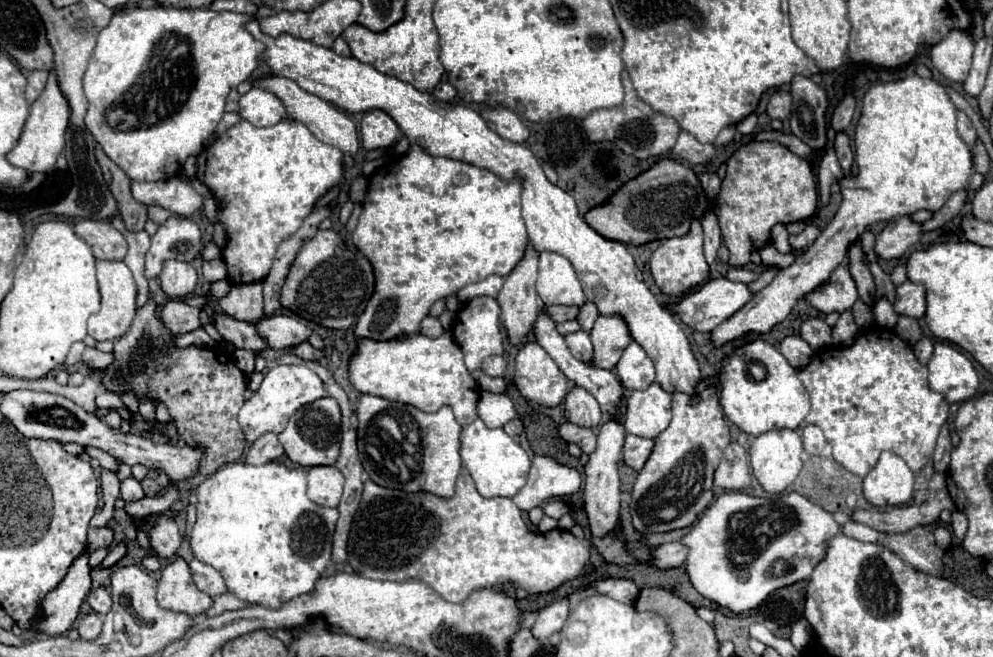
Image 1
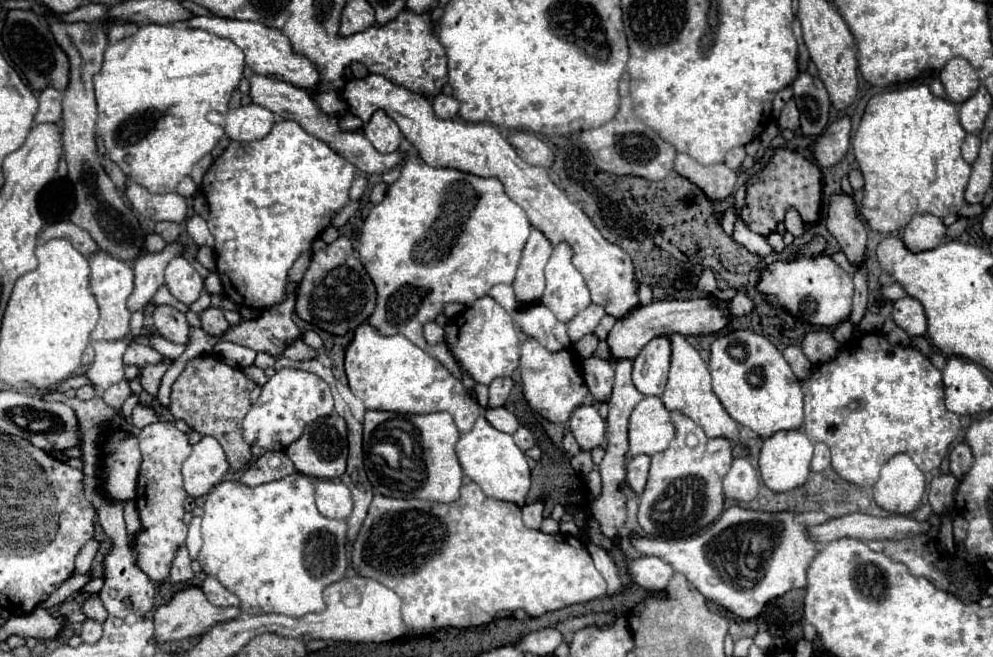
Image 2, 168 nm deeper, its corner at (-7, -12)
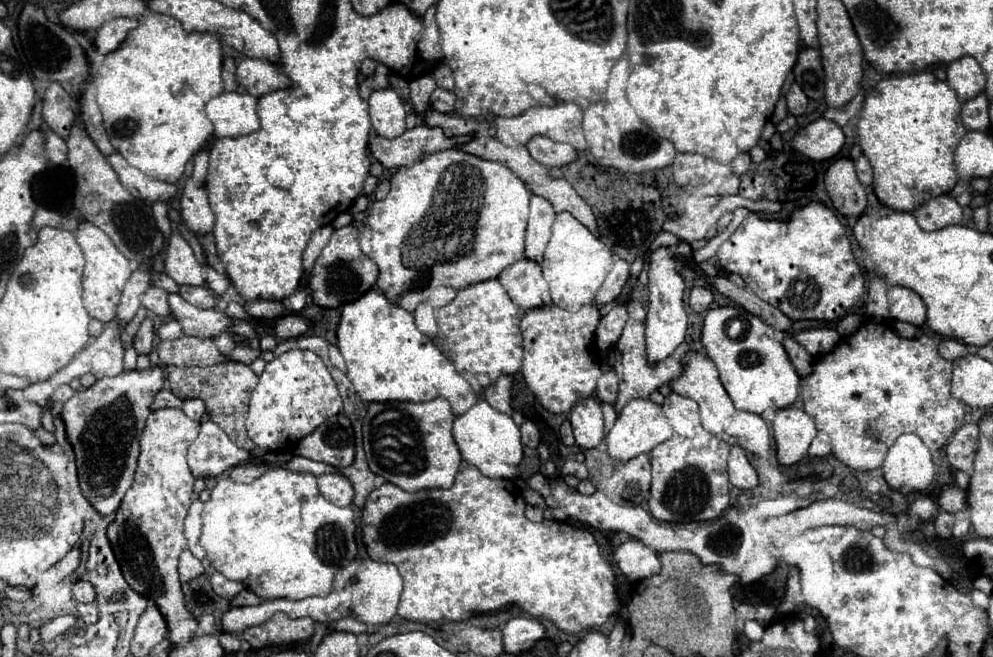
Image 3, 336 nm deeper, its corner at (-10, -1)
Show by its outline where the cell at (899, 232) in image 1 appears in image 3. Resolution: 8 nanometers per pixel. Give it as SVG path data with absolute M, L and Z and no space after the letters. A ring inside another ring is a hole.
M940 195L930 199L922 207L918 207L914 215L924 231L936 231L936 229L944 229L948 225L960 223L963 219L963 209L954 197Z

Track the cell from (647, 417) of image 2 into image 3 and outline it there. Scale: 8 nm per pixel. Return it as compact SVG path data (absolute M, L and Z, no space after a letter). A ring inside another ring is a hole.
M634 399L630 401L618 415L614 427L606 435L606 449L614 461L630 461L640 453L650 453L656 445L670 439L672 427L662 415L662 407L652 403L650 399Z

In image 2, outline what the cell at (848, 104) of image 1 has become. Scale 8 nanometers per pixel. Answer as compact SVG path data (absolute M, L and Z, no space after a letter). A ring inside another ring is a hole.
M849 116L829 124L827 130L815 142L815 146L811 148L816 163L819 166L833 166L835 162L839 162L849 148L849 136L851 136L851 118Z

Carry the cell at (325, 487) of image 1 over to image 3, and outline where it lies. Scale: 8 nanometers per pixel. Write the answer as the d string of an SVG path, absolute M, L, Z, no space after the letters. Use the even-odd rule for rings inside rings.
M330 473L330 475L320 475L316 477L318 491L332 503L340 507L352 505L354 498L354 489L349 479L340 473Z

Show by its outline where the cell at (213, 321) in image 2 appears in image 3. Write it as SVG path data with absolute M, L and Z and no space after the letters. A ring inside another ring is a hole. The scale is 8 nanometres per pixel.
M180 285L178 293L192 305L200 309L214 309L216 297L208 287L192 287L192 285Z

